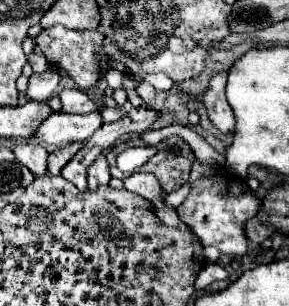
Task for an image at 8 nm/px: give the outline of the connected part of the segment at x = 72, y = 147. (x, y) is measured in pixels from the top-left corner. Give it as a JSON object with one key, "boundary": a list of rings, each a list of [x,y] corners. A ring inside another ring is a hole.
{"boundary":[[[80,141],[80,143],[70,143],[70,145],[66,145],[66,147],[50,153],[50,157],[48,157],[48,173],[50,173],[50,175],[60,175],[62,167],[64,167],[82,147],[84,147],[84,141]]]}

